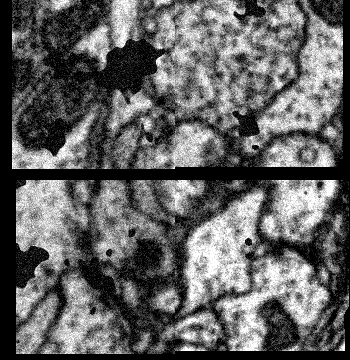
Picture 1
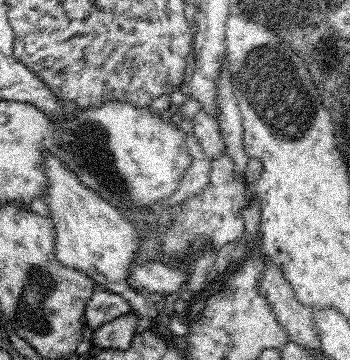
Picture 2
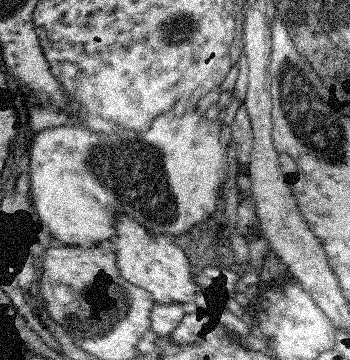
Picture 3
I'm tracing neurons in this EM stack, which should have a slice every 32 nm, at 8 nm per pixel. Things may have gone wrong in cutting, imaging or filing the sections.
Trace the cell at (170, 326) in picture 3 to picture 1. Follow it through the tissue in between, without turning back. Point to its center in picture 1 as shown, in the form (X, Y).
(202, 327)

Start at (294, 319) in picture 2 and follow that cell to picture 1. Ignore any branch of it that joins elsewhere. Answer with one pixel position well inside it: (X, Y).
(30, 336)

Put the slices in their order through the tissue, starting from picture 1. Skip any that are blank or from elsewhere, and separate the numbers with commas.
1, 2, 3

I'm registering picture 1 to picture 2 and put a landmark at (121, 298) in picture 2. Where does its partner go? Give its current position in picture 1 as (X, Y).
(182, 320)

